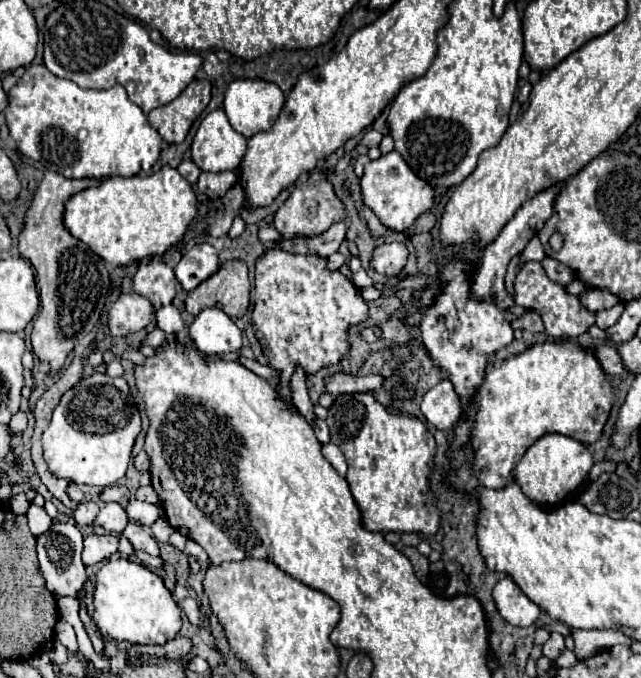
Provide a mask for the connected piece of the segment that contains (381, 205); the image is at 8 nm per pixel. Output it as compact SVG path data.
M390 151L386 155L380 155L376 161L370 161L364 167L364 175L360 179L360 191L364 203L376 213L376 217L382 221L392 231L404 231L414 223L414 219L422 213L426 213L432 207L432 187L418 179L410 167L406 167L404 159L396 153Z

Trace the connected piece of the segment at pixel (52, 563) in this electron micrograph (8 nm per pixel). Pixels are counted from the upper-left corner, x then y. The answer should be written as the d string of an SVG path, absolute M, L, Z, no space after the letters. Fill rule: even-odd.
M68 521L68 523L54 523L50 527L48 533L44 533L42 537L38 537L38 561L40 561L40 571L44 573L46 579L46 587L50 587L50 591L56 597L76 597L78 591L82 589L84 581L86 581L86 567L80 559L82 555L82 545L84 537L80 533L80 529Z

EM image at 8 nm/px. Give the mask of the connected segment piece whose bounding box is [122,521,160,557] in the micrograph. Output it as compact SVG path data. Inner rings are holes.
M130 521L126 525L126 529L122 531L122 535L134 545L134 549L138 551L146 551L150 555L160 555L160 549L158 549L158 543L154 541L154 537L148 533L148 529L144 529L140 523L134 523Z

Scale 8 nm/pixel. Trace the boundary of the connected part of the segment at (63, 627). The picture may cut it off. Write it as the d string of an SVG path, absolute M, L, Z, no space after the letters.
M60 619L60 621L58 621L58 625L56 625L56 639L58 639L62 645L66 645L66 649L68 649L68 651L78 653L76 633L74 633L72 625L70 625L70 623L66 623L64 619Z

